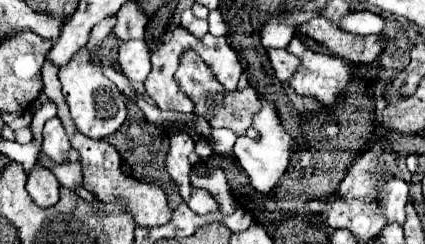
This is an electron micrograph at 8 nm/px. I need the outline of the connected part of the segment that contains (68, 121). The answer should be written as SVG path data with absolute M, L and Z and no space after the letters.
M44 64L42 66L42 82L44 82L44 94L52 102L58 104L58 118L62 120L72 146L80 152L80 162L82 162L82 168L84 168L84 188L88 192L94 192L102 202L124 202L132 220L134 220L134 224L140 226L140 228L166 224L170 220L170 214L172 214L172 210L166 204L166 194L164 192L154 192L152 184L142 184L142 182L126 176L120 168L120 164L122 164L120 154L112 144L108 144L104 140L92 140L92 138L76 132L76 128L72 124L72 118L68 116L68 106L64 104L64 96L60 92L58 68L54 68L52 64Z

